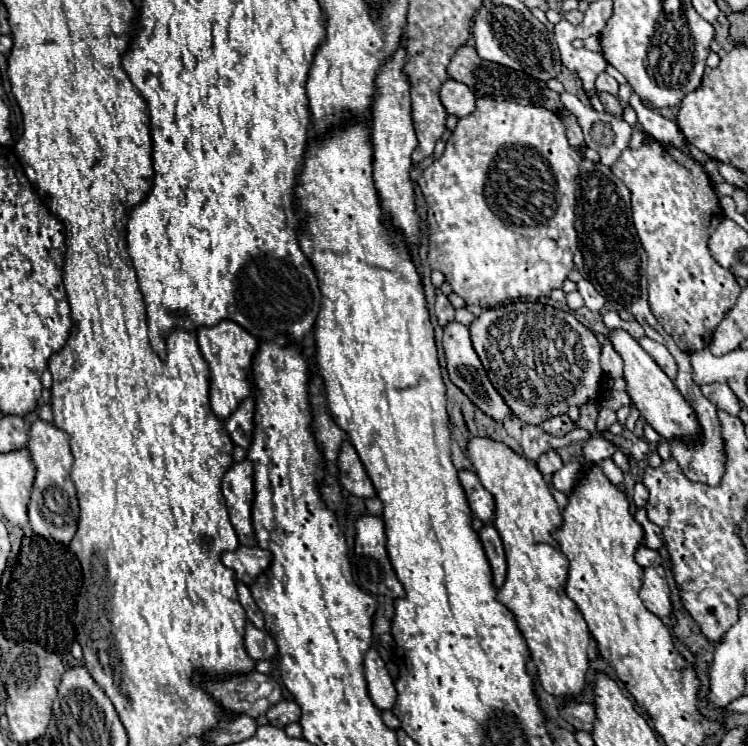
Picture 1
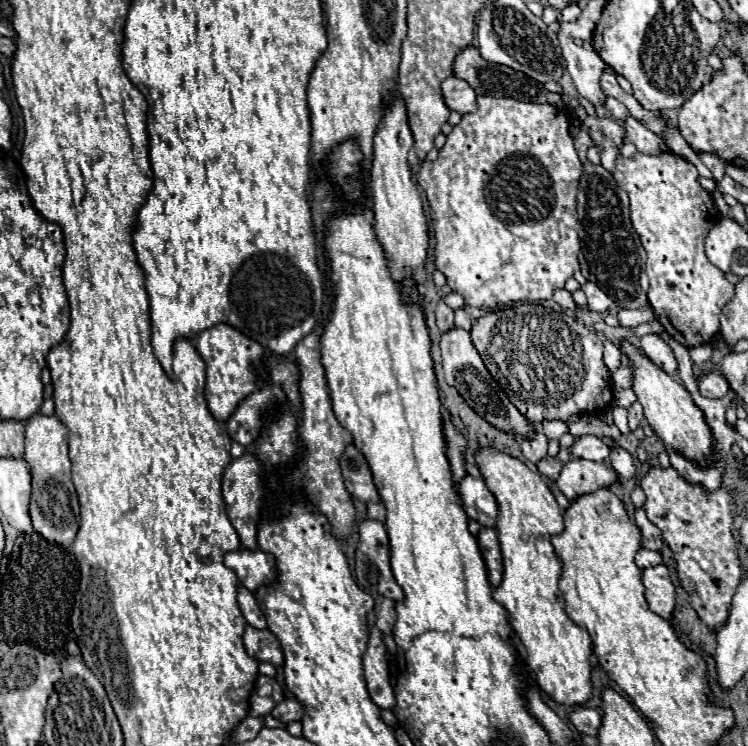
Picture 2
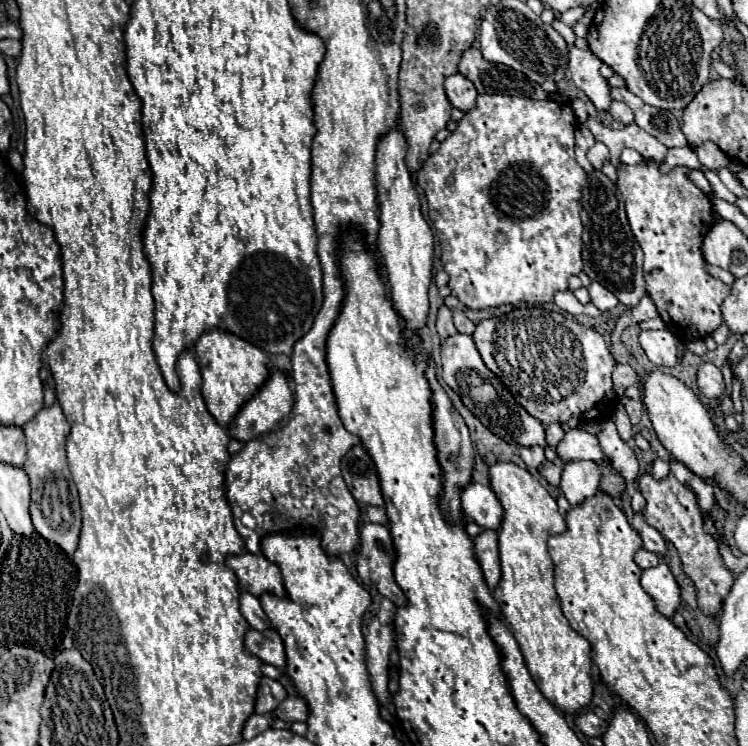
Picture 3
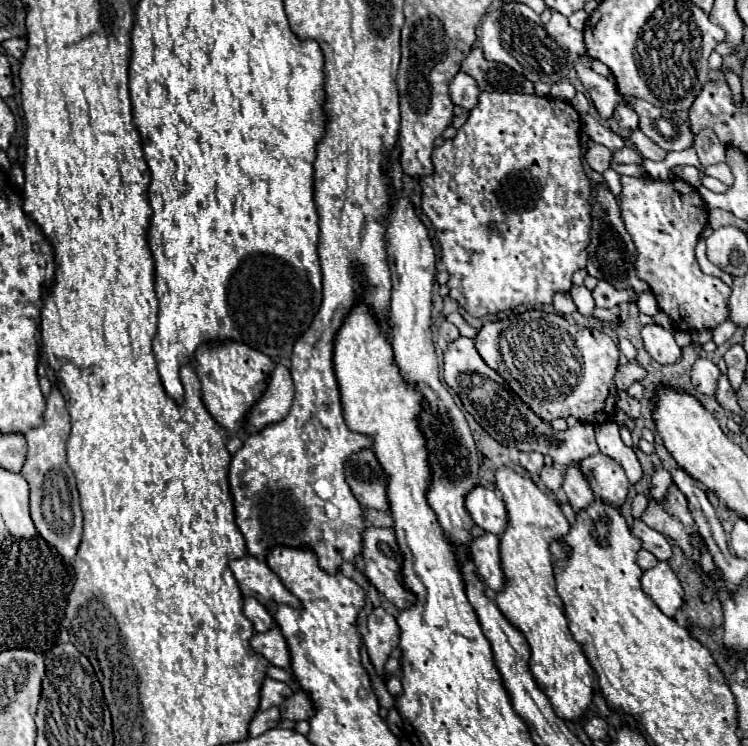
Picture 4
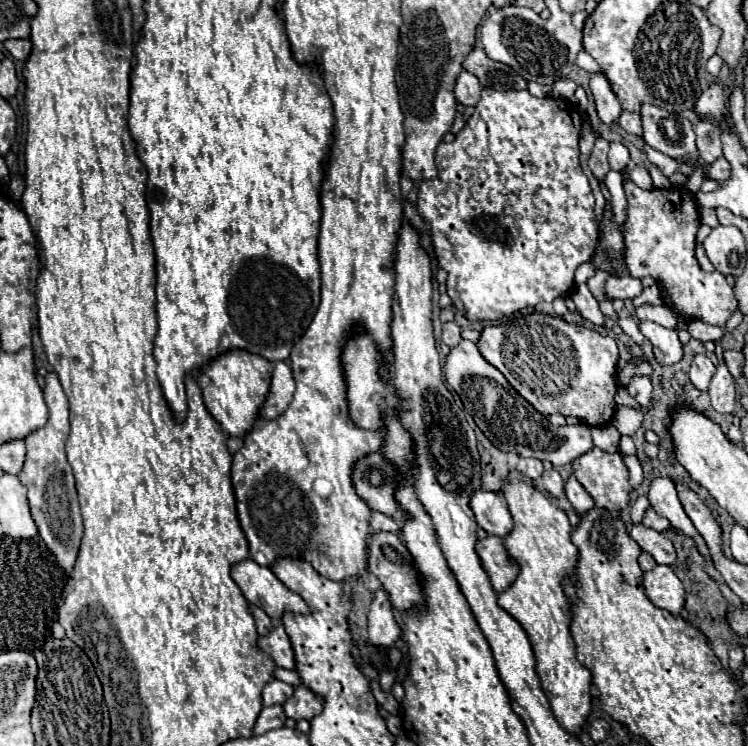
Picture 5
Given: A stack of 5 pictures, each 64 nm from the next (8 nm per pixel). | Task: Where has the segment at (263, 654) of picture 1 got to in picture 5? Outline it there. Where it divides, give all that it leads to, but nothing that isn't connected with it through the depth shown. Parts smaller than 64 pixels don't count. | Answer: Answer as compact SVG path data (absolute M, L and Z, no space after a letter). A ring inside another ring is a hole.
M276 624L274 630L268 636L260 636L258 638L258 648L264 654L272 656L272 660L276 662L276 666L288 668L288 670L294 668L294 652L292 652L288 634L284 632L282 624Z

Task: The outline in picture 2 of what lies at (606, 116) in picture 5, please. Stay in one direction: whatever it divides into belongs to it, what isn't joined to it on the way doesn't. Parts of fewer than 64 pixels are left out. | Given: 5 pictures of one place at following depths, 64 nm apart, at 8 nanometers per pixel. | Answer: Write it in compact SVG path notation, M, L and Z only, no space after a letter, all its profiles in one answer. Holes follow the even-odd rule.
M560 22L558 40L566 62L566 70L570 72L579 94L592 104L604 102L606 96L600 86L600 77L606 67L604 61L596 51L586 51L574 44L570 22Z

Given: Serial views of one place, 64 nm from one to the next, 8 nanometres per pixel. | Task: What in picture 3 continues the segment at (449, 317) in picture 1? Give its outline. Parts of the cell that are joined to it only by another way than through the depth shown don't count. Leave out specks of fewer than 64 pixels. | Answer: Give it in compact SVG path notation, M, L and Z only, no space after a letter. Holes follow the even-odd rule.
M440 306L440 310L438 310L438 320L436 320L436 328L438 328L440 338L448 338L448 336L456 334L456 328L454 328L454 324L452 324L452 310L450 310L450 308Z

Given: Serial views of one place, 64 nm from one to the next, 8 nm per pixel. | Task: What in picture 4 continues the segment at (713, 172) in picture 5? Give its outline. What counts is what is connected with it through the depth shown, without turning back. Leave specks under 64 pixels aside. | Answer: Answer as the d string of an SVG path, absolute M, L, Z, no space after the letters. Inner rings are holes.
M724 162L722 164L714 164L714 166L708 166L704 172L708 176L714 176L714 178L722 180L726 186L732 186L732 172L730 172L730 168Z

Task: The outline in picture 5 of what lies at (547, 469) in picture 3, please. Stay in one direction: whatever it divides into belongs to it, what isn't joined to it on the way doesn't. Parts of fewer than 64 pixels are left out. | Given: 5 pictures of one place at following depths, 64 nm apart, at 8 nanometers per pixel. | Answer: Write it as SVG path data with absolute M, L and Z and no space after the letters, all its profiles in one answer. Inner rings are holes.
M544 470L542 472L542 484L544 484L544 488L552 494L552 496L562 496L562 492L564 492L564 480L562 480L562 476L558 474L558 470Z

